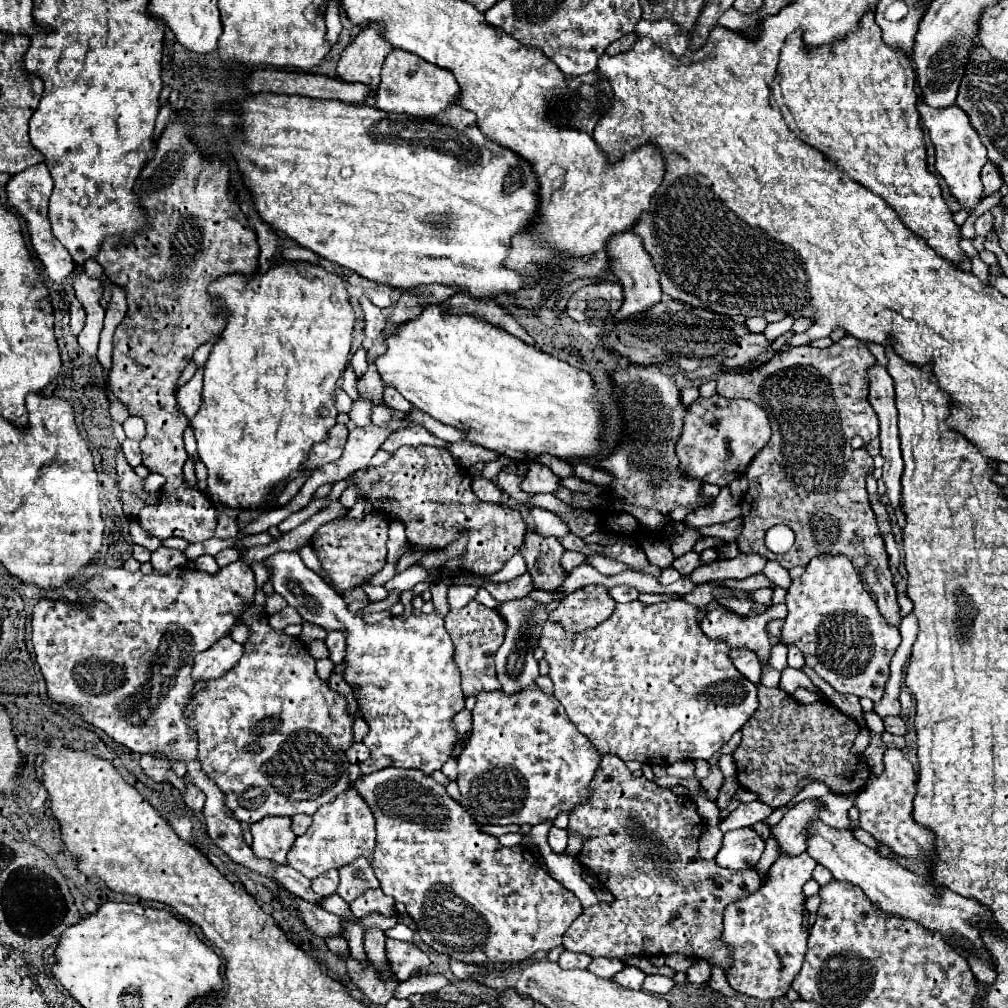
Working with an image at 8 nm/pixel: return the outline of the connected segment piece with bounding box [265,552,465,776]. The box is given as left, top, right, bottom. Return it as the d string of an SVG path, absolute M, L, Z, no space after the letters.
M277 552L265 560L273 588L281 594L289 606L293 606L301 618L309 624L321 626L327 632L339 630L345 634L347 652L345 652L345 670L343 678L349 686L355 686L357 700L361 706L361 718L367 722L369 732L363 738L363 744L369 748L371 758L377 760L381 756L391 758L391 766L395 768L415 768L425 776L431 776L435 770L441 770L451 750L457 742L457 730L453 726L453 716L463 710L465 696L461 690L459 668L453 660L455 646L445 630L445 620L441 614L411 614L407 618L385 618L375 624L367 624L359 612L351 612L347 602L313 570L309 570L297 552Z

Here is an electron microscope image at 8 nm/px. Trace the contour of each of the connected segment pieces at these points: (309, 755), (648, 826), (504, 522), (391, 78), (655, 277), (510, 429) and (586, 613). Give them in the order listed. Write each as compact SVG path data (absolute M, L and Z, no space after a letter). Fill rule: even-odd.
M255 602L247 604L247 612L243 612L243 620L239 620L241 624L249 626L249 638L243 644L243 656L239 660L239 664L235 668L231 668L225 676L211 680L205 684L205 688L201 688L193 700L191 700L191 726L195 728L197 734L197 756L201 762L203 772L207 774L207 778L211 782L215 782L219 786L219 790L225 794L225 804L229 808L229 812L239 820L239 822L257 822L265 816L295 816L297 812L303 814L313 814L321 804L327 804L331 800L337 798L337 794L345 792L349 788L349 774L347 774L347 766L349 760L345 756L345 750L353 744L353 728L351 722L353 718L347 714L347 700L333 692L329 688L327 682L323 682L317 672L315 672L315 660L311 658L307 646L295 638L295 636L287 636L281 630L273 630L267 622L267 612L265 606L257 606Z
M603 756L601 758L601 768L595 776L595 780L591 782L591 798L577 806L571 814L569 814L569 828L575 830L575 832L581 832L583 836L583 850L581 854L577 856L577 860L591 868L595 874L597 874L597 880L601 886L607 886L607 890L613 892L615 900L613 902L597 902L589 908L583 910L583 914L571 924L571 928L565 932L563 936L563 946L565 950L571 950L571 952L585 952L593 958L597 956L605 956L605 958L619 958L623 960L623 956L635 956L635 954L641 954L641 956L655 956L655 954L685 954L689 958L705 958L705 960L711 960L711 962L717 962L723 970L729 968L731 964L731 952L727 952L725 944L721 942L721 932L723 932L723 910L727 904L735 902L735 900L741 900L745 896L749 896L751 892L755 892L761 884L761 878L757 876L755 870L743 870L743 872L731 872L727 868L721 868L715 864L715 860L703 860L697 852L697 838L701 836L703 832L703 822L701 822L701 816L697 814L697 804L693 800L689 800L687 796L677 796L673 794L671 790L665 790L665 788L659 788L655 786L653 782L645 780L645 778L633 778L633 774L629 772L629 768L625 766L623 760L619 760L617 756Z
M401 446L383 466L367 466L351 474L357 486L357 498L371 502L371 508L381 512L387 520L405 524L411 546L423 550L445 550L461 532L469 534L465 552L449 558L439 572L439 578L455 578L459 574L489 576L495 574L513 554L523 546L525 520L513 508L503 508L491 502L481 502L471 492L471 478L459 470L447 450L433 446ZM463 560L463 564L459 564Z
M395 50L387 54L381 70L381 84L377 88L377 106L383 108L383 112L391 114L411 114L411 116L435 116L439 110L453 106L455 96L459 94L459 84L455 82L453 74L445 68L437 68L423 58L405 52Z
M623 232L623 236L615 236L615 240L611 240L611 244L607 244L605 252L607 252L607 256L611 256L611 272L615 272L615 278L623 286L624 300L623 306L619 308L619 320L639 314L639 312L651 308L653 304L661 302L663 292L659 286L659 274L637 234Z
M425 304L417 318L399 324L397 330L387 336L385 346L385 354L375 358L383 384L395 386L403 398L435 420L463 430L467 442L517 458L525 454L553 454L559 458L587 458L597 454L603 428L591 376L523 344L487 320L473 314L447 314L443 304Z
M581 588L563 598L555 610L551 610L549 620L559 624L565 632L585 632L599 626L607 616L611 616L615 600L607 592L597 592L593 588Z

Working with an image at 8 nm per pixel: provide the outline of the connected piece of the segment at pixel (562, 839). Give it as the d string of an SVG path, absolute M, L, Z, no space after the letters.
M551 828L551 830L549 830L549 846L551 846L555 852L565 852L565 848L567 848L567 830Z

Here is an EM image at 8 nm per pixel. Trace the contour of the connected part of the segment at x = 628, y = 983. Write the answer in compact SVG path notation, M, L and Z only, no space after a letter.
M625 966L613 980L623 986L623 988L631 988L631 990L641 990L641 984L643 984L643 978L645 974L639 970L639 968L633 968L633 966Z

